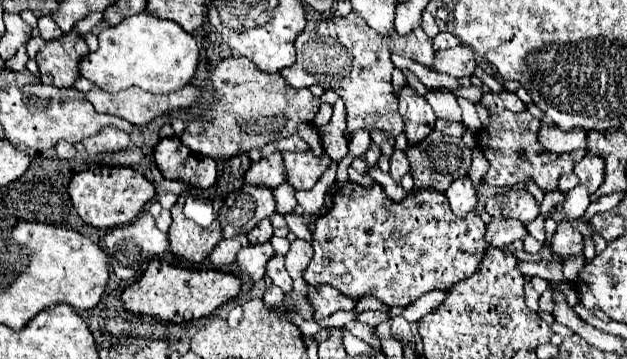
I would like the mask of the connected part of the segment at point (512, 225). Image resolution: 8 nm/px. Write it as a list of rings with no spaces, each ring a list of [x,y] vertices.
[[[490,220],[486,228],[486,242],[496,248],[510,246],[516,238],[524,238],[528,232],[522,222],[514,220]]]

